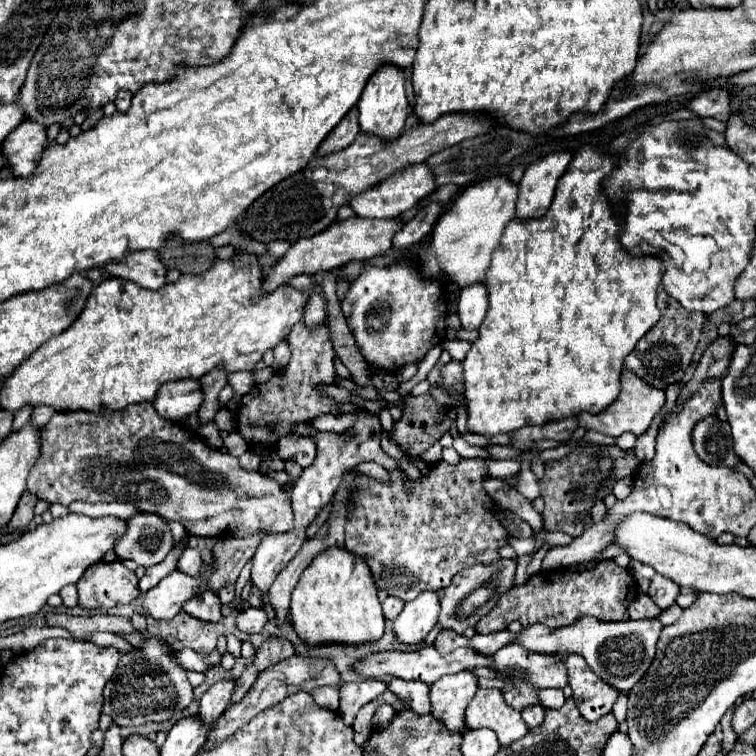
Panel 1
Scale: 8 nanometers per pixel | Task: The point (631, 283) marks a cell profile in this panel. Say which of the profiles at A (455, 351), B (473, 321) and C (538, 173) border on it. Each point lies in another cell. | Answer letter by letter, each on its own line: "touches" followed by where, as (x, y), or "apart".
A: touches (467, 352)
B: touches (487, 304)
C: touches (552, 197)

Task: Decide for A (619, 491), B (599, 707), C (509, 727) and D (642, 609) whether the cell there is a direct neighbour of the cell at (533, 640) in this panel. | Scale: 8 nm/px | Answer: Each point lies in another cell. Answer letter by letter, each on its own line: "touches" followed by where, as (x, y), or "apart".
A: apart
B: touches (594, 671)
C: apart
D: touches (644, 619)

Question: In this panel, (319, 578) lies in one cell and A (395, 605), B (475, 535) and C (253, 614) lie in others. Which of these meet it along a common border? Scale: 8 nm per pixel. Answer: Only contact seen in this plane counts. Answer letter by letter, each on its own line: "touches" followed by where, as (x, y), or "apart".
A: touches (382, 612)
B: touches (365, 563)
C: apart

